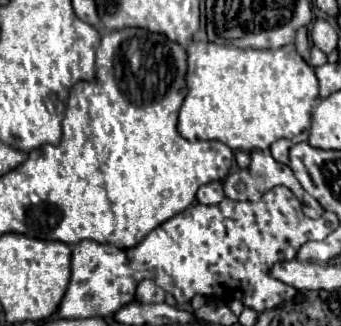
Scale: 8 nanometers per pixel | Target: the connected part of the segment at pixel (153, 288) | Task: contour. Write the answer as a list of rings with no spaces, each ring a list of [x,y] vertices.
[[[142,280],[136,288],[136,300],[142,304],[160,304],[164,302],[164,292],[152,280]]]

